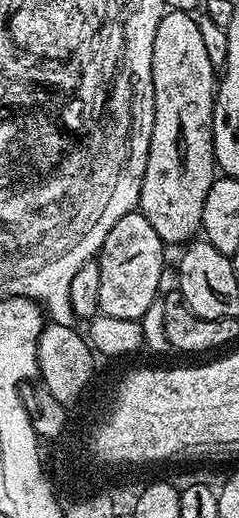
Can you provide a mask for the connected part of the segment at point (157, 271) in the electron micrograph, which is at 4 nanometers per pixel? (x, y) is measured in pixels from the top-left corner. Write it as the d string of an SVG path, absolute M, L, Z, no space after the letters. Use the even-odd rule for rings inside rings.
M142 211L121 215L121 219L113 223L109 235L105 235L105 243L97 250L101 271L99 313L102 316L130 321L143 319L150 311L155 296L157 301L161 293L161 271L165 267L163 249L165 242L157 231L153 231L153 223L145 219Z

